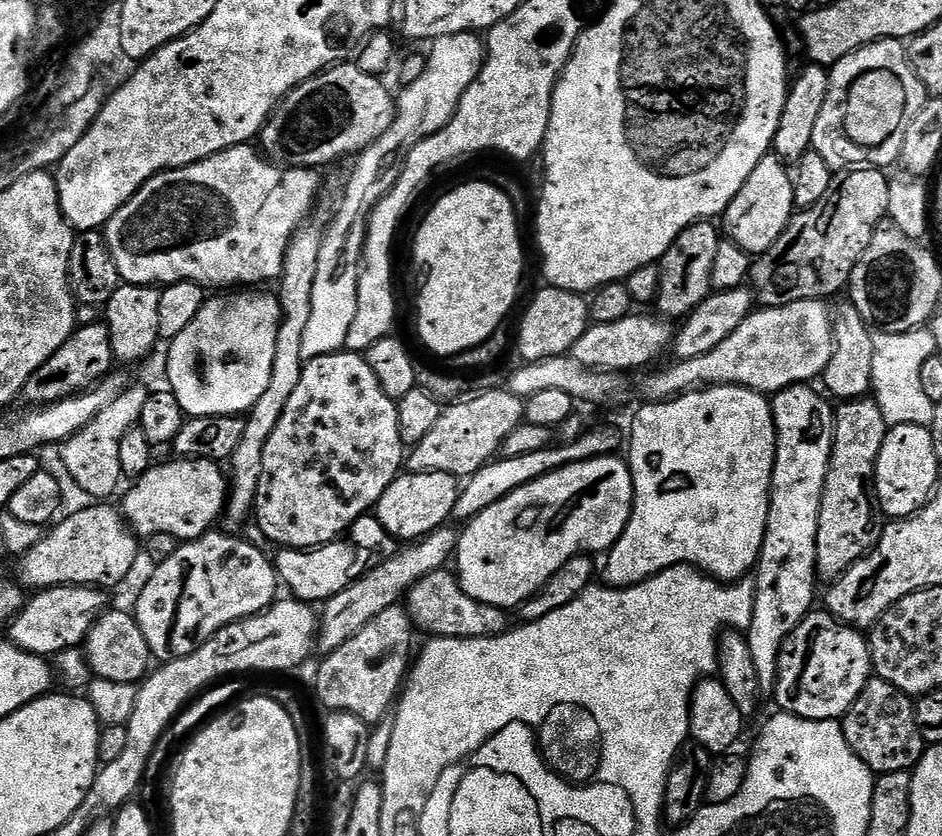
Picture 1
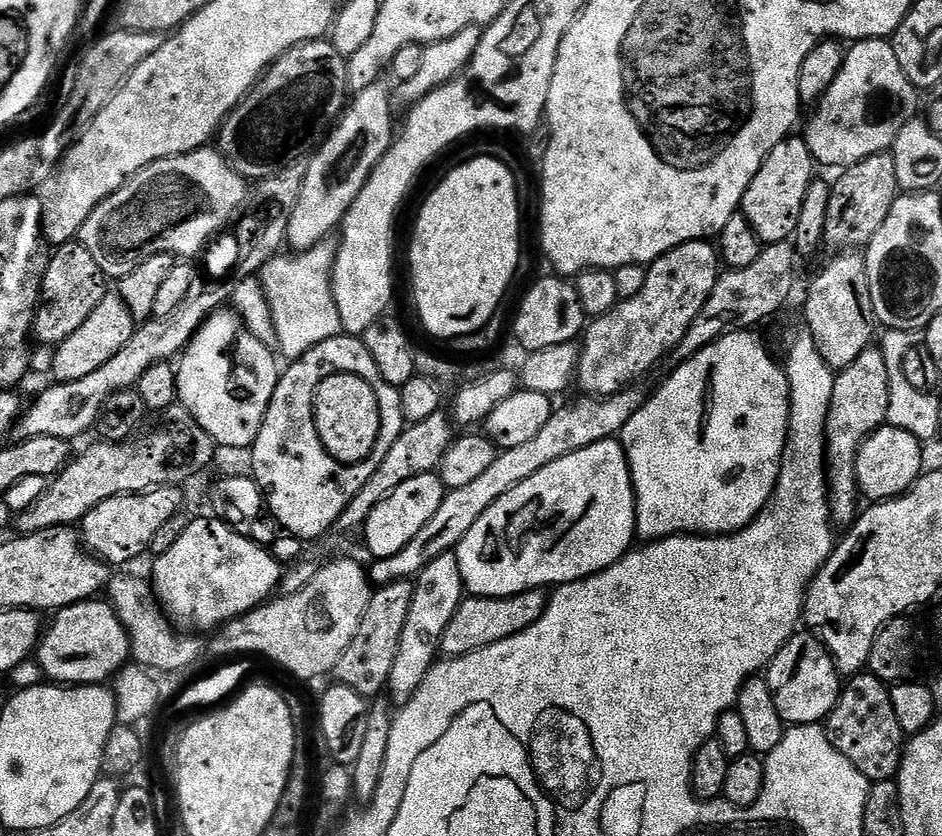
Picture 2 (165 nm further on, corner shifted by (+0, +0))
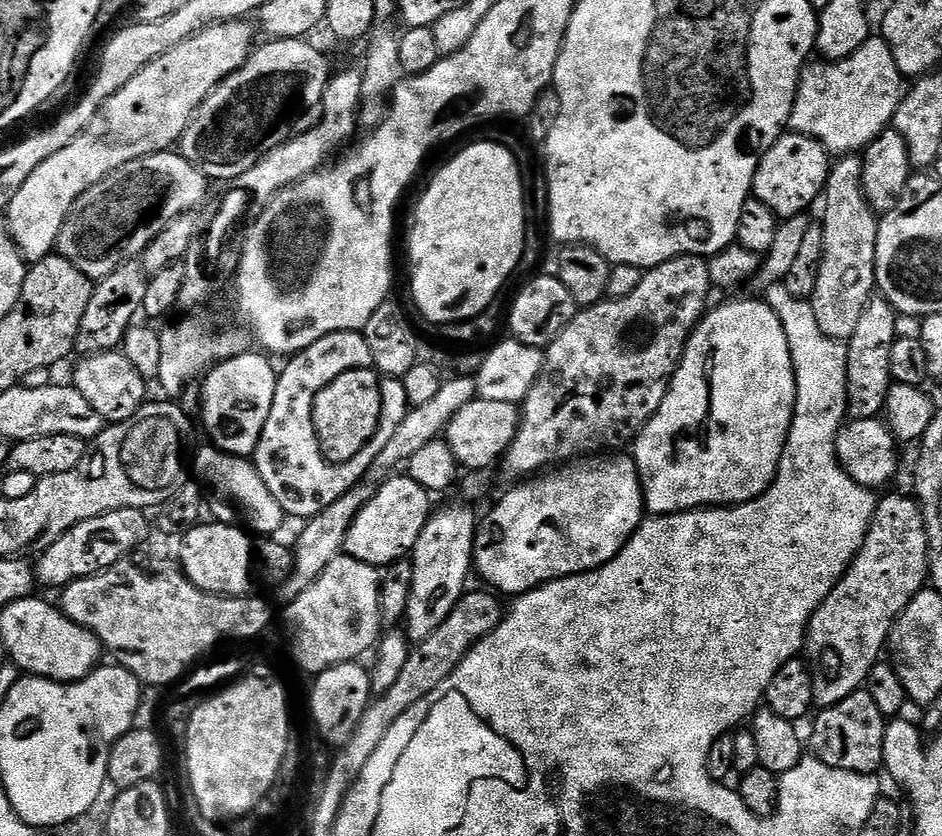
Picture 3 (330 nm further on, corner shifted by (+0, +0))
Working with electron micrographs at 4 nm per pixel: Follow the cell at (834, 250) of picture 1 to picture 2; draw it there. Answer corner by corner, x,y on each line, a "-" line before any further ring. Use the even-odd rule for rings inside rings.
880,152
843,169
837,176
840,177
831,185
823,243
836,248
832,250
860,250
878,234
878,226
886,222
886,214
890,214
890,206
900,192
894,158
888,152

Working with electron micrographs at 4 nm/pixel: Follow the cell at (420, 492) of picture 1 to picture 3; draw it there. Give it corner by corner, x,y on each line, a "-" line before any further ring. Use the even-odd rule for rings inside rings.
392,474
385,480
388,481
377,487
370,502
366,502
358,518
354,518
344,542
347,555
373,566
387,566
395,560
405,559
418,542
418,534
422,534
428,517
434,511
433,497
407,474

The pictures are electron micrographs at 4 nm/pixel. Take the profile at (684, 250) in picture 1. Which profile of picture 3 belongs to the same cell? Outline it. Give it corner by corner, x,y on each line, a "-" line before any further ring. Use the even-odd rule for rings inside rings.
679,256
670,262
662,262
657,268
647,269
642,282
638,282
638,287
631,294
626,294
626,298
618,298
617,300
605,298
594,306
580,308
577,311
576,317
561,330
558,338
554,338
548,343
547,348
543,349
544,365
528,397
522,402
520,425
516,431
514,442
502,457
502,465
504,464
506,475
528,478
541,470
548,470
553,466
575,461
577,458
591,457
593,454
604,454
609,450
623,449
620,447
624,443
627,445
629,442
635,441
636,435
644,429
646,422
658,410
658,406
662,406
662,398
666,398
668,384
672,381
672,375
676,373
676,367
680,364
684,348
688,345
688,339
692,336
693,330
696,329
697,324
700,323
706,309
709,307
708,291
712,292
714,287
711,282
708,263
709,261
702,256

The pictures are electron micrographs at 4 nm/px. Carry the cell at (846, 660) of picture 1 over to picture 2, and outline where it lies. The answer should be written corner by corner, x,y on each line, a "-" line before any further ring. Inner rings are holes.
808,630
797,631
779,648
766,668
766,679
770,694
774,694
774,706
778,706
778,714
788,726
816,726
827,721
842,691
842,673
836,669
834,658
826,650
824,643

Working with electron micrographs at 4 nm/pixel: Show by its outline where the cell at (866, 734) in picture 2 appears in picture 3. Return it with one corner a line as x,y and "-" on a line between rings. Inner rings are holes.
866,690
850,694
834,706
819,709
815,716
812,744
810,740
810,752
815,759
834,770
846,770
863,776
879,773
883,769
882,742
886,717

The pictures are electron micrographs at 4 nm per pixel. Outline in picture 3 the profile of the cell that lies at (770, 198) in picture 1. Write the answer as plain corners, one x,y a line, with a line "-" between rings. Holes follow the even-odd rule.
789,131
776,139
774,146
765,148
761,157
758,170
754,174
752,183
752,196
758,202
764,202
766,206
780,217
781,221
789,220
792,216
805,215
812,203
821,199
824,185
828,182
830,171
830,153
822,147
812,136
800,136
798,133

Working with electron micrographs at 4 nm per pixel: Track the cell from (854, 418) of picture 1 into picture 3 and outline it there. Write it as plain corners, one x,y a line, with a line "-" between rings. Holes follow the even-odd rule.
874,298
862,310
862,319
848,341
848,420
875,420
885,411
888,392
893,386
890,374
890,350
896,341
895,322
898,313
883,298

